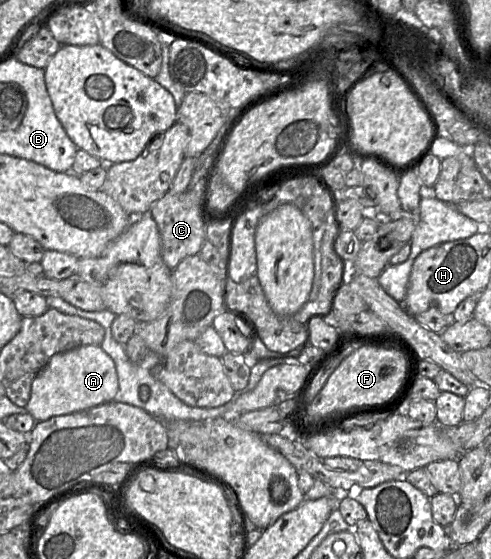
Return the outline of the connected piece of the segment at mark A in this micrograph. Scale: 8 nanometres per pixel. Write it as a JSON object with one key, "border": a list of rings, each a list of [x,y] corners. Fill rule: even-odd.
{"border":[[[85,345],[56,353],[32,382],[27,412],[36,421],[81,412],[111,402],[119,391],[116,366],[100,345]]]}

